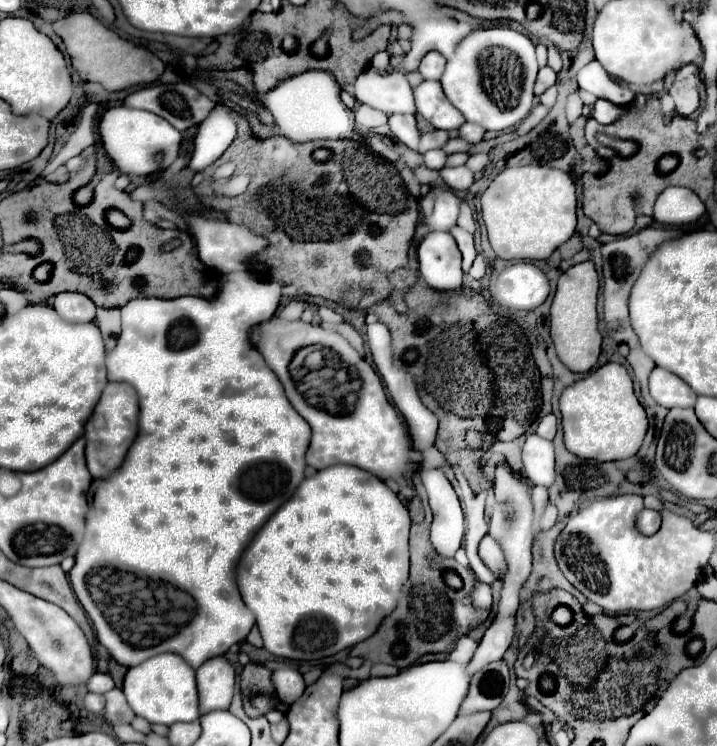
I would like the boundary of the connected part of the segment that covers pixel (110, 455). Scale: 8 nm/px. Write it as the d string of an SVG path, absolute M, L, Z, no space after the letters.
M109 382L105 390L101 392L101 398L91 414L91 418L85 424L85 456L87 456L87 468L93 478L105 478L113 470L117 470L129 450L129 444L133 442L137 434L137 392L127 382Z

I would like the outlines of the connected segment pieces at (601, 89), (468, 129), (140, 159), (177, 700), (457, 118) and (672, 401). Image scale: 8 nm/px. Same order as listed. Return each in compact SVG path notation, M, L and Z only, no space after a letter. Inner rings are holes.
M597 60L589 62L587 66L583 66L577 74L577 82L581 90L587 90L591 94L595 94L597 98L605 98L613 104L625 106L635 98L635 92L629 88L621 88L619 84L615 84L611 80L611 76L601 68L601 64Z
M465 122L461 128L459 128L459 136L471 144L477 144L483 140L483 134L485 130L479 126L479 124L471 124L471 122Z
M125 106L107 108L99 120L101 144L121 174L151 176L169 168L181 148L181 132L175 130L165 118L157 118L147 110L133 110Z
M169 652L157 654L129 668L129 672L125 674L123 692L127 696L131 710L151 724L171 726L175 722L193 722L199 718L195 670L177 654L169 654Z
M423 80L417 88L413 88L417 112L439 130L457 130L465 118L453 104L449 104L443 88L435 80Z
M655 368L649 376L649 392L653 400L665 408L691 408L697 394L675 374Z

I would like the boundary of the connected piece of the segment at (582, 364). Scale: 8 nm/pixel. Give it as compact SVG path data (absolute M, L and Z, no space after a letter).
M581 262L571 266L559 276L557 292L551 304L551 340L557 350L557 358L571 372L589 372L601 354L601 334L597 328L597 290L599 278L593 262Z

